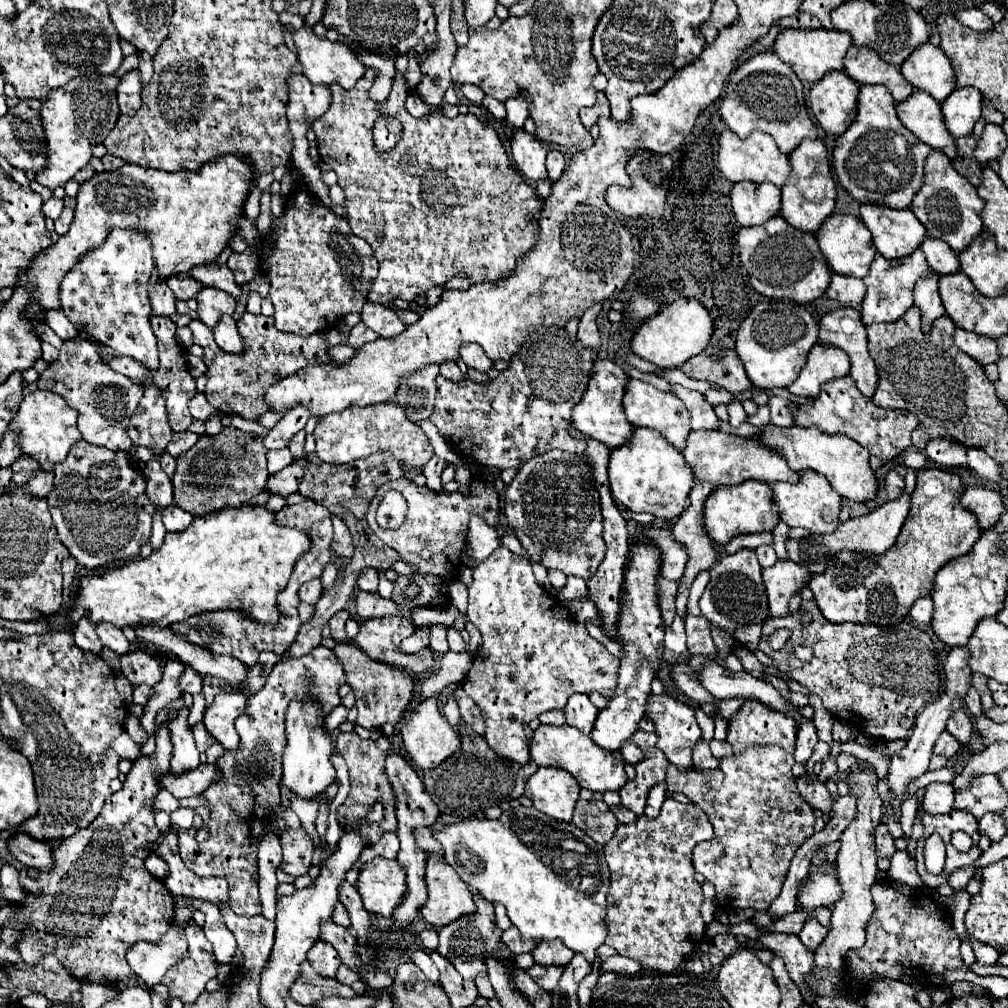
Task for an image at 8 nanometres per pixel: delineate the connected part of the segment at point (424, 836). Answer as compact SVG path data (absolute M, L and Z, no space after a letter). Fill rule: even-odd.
M432 827L428 829L416 829L414 831L414 837L418 841L418 845L424 849L424 851L436 851L436 853L442 853L442 847L438 845L438 841L432 837Z

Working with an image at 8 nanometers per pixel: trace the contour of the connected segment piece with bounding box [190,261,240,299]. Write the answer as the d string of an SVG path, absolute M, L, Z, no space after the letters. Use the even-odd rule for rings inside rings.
M212 261L210 265L198 265L198 267L194 267L190 273L204 287L216 287L220 291L230 293L236 299L240 297L240 287L236 285L232 269L228 269L228 265L220 265L216 261Z

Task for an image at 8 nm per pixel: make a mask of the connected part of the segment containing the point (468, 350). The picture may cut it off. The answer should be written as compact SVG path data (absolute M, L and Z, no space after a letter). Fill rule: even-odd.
M464 345L460 359L468 367L474 367L476 371L482 371L482 373L492 367L492 361L486 357L486 353L482 353L482 349L478 349L478 345Z

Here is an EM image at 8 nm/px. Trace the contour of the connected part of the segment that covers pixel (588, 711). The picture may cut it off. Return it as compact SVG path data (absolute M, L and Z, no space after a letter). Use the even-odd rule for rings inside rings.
M574 693L566 707L562 709L564 715L566 715L566 723L572 725L572 727L578 727L582 733L590 735L592 727L594 727L594 721L598 717L598 709L592 705L592 701L588 699L588 695L584 693Z

